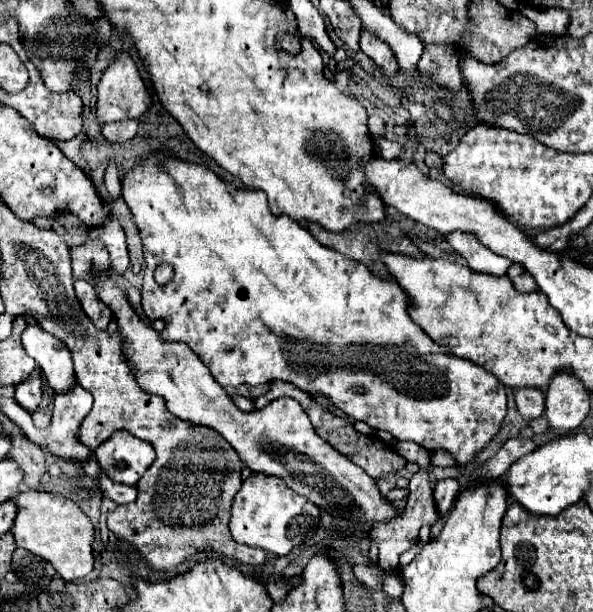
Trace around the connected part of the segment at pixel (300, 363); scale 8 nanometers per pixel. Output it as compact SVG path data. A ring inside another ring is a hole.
M161 148L151 152L145 160L139 160L133 170L129 170L123 180L123 200L129 206L133 220L139 228L141 240L143 240L143 256L145 256L145 278L141 288L141 304L143 312L149 320L161 318L165 322L165 330L161 332L163 340L183 340L209 368L211 376L217 384L225 386L241 386L241 384L265 384L271 380L283 380L291 382L297 388L313 394L323 394L335 404L339 410L343 410L353 420L361 420L369 424L375 430L385 430L393 434L397 440L411 440L421 444L425 450L433 452L439 448L445 448L453 454L457 464L473 462L477 452L497 434L497 430L503 424L505 412L507 412L507 398L505 388L491 376L491 372L479 368L477 364L471 364L471 360L461 360L459 356L451 356L447 348L435 344L407 314L407 296L403 294L401 286L395 280L383 280L375 276L365 264L357 260L349 260L341 252L335 252L323 244L319 244L309 230L305 230L299 222L291 220L289 216L275 216L271 214L267 206L265 192L251 192L247 188L235 188L227 180L219 178L211 168L199 166L195 162L179 160L173 156L169 148ZM169 262L175 270L173 284L157 286L153 280L153 272L159 264Z

